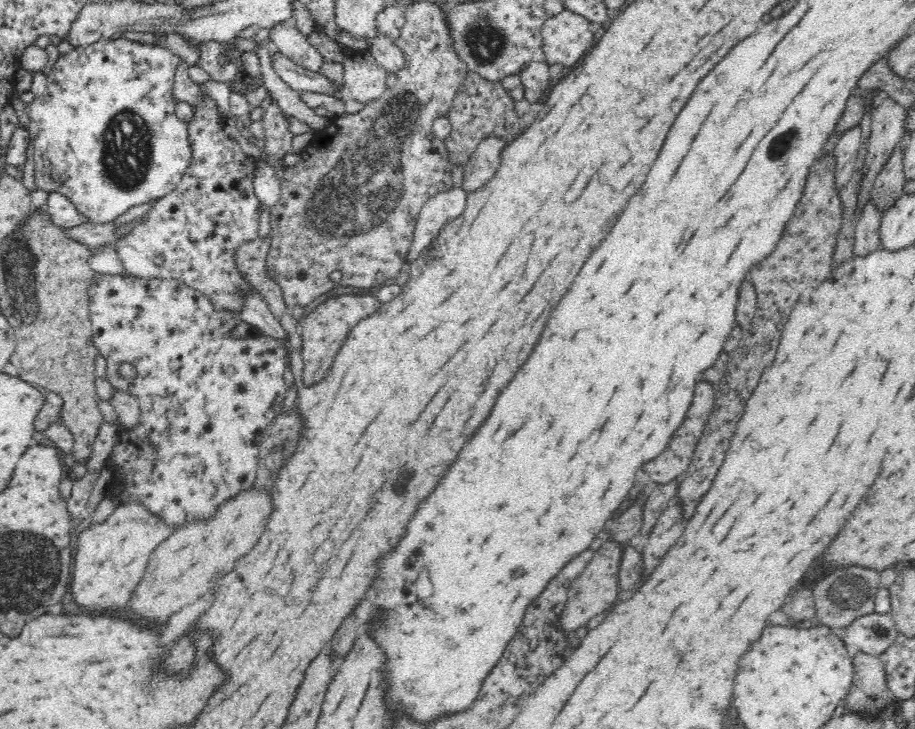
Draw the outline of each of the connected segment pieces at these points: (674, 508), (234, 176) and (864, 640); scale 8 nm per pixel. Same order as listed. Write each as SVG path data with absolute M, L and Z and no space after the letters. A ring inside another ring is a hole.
M671 503L658 517L653 530L646 536L647 544L640 552L642 562L644 562L644 576L648 576L660 564L662 556L680 538L684 526L686 524L682 520L680 505Z
M207 94L202 96L202 103L200 106L196 106L194 110L195 114L193 119L188 125L188 141L190 141L190 149L192 149L192 160L184 176L180 179L180 182L176 185L176 188L173 190L172 194L168 194L165 197L159 198L152 204L152 208L144 214L140 219L133 223L132 228L128 234L120 236L112 246L114 247L114 252L119 257L119 260L122 261L124 269L130 275L139 276L139 278L173 278L174 280L181 280L185 282L190 288L198 290L200 293L206 295L209 300L212 302L214 308L225 310L238 310L242 308L242 301L238 297L238 293L234 293L234 290L238 288L248 288L248 283L240 277L240 273L236 271L236 265L234 265L234 252L236 248L246 242L246 240L256 240L258 239L258 206L260 206L260 201L256 196L256 193L253 189L253 180L255 177L255 170L257 167L257 161L246 155L238 145L235 139L230 137L223 129L223 123L221 121L225 119L220 115L219 110L217 109L216 101Z
M870 613L854 618L843 627L844 646L856 646L859 653L879 656L896 640L898 629L891 613Z

